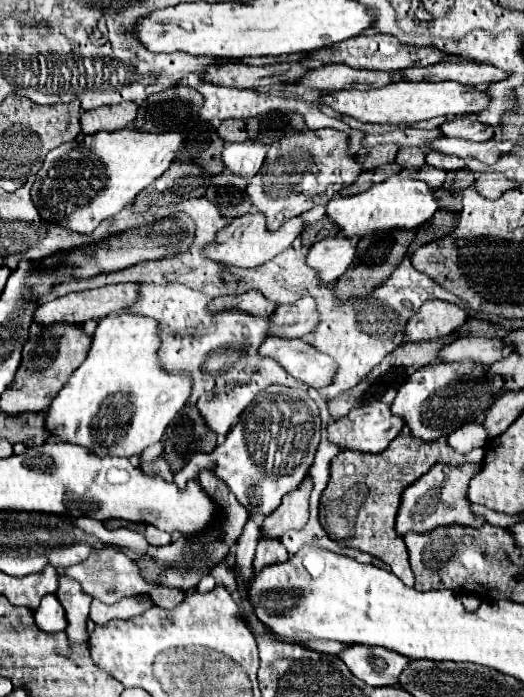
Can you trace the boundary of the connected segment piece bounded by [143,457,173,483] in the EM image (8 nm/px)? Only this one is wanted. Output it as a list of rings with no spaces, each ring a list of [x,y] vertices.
[[[157,457],[157,459],[153,459],[151,463],[143,463],[143,471],[145,471],[145,475],[151,473],[151,475],[163,477],[163,479],[169,483],[173,482],[173,473],[171,469],[167,467],[167,461],[165,461],[163,457]]]

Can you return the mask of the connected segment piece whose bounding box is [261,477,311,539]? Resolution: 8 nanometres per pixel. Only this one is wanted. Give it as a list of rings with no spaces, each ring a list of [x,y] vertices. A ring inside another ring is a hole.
[[[305,477],[301,487],[291,491],[291,495],[287,495],[287,499],[283,499],[283,503],[271,515],[265,517],[261,525],[261,537],[279,539],[285,531],[303,527],[309,515],[309,505],[307,505],[309,491],[311,491],[311,481]]]

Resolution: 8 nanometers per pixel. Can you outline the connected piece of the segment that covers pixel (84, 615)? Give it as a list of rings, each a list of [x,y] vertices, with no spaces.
[[[61,573],[59,579],[59,589],[55,593],[63,605],[63,609],[67,611],[67,637],[69,643],[85,643],[87,641],[87,619],[89,619],[89,605],[91,605],[91,597],[87,593],[83,593],[83,589],[79,587],[79,583],[75,583],[73,579],[67,579]]]

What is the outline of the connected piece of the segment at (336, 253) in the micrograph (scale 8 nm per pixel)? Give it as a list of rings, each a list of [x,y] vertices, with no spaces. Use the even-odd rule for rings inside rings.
[[[329,237],[309,249],[307,265],[315,269],[321,285],[335,283],[351,265],[355,251],[347,237]]]

